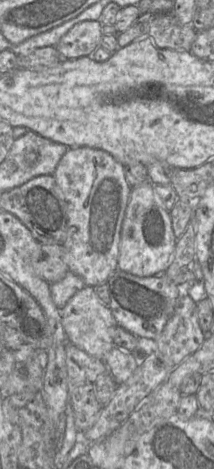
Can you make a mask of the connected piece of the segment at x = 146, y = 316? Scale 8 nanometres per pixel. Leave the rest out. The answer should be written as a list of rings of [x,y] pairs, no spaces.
[[[117,269],[107,281],[110,290],[110,302],[107,305],[118,326],[138,338],[155,340],[172,316],[182,289],[165,274],[150,277],[138,277]]]

